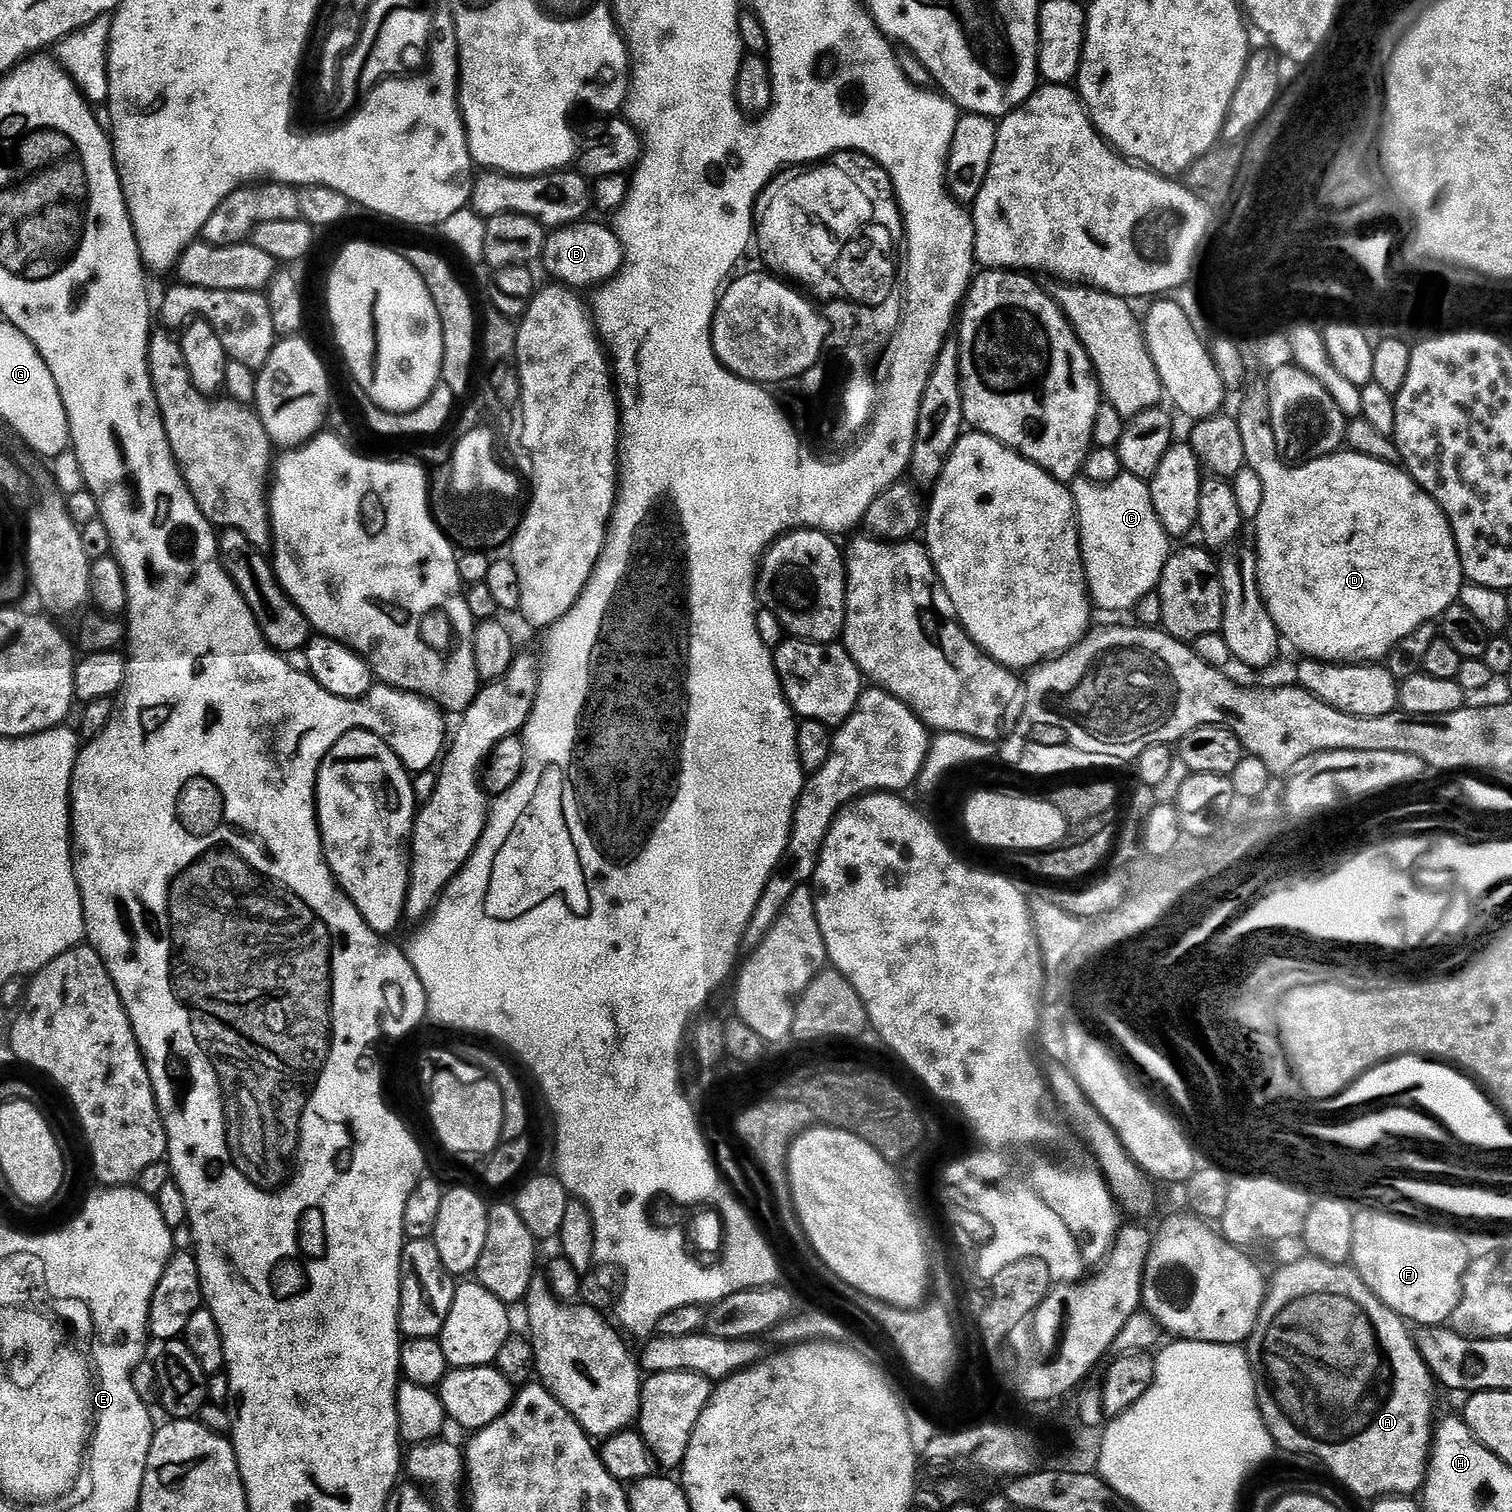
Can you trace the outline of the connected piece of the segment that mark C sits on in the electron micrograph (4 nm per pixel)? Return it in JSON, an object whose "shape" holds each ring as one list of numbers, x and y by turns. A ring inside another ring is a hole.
{"shape":[[1081,474,1071,481,1076,500,1076,522,1080,529,1080,553,1088,579,1088,594,1097,609,1104,612,1128,612,1139,600,1155,593,1160,587,1162,570,1170,555,1170,538,1154,514,1151,487,1136,476,1122,474,1105,484,1090,482]]}

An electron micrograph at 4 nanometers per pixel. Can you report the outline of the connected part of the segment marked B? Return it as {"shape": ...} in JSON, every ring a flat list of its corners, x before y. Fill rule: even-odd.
{"shape":[[566,224,547,233,544,241,542,265,553,276,553,281,573,290,580,288,599,289,613,280,624,265,624,247,615,231,604,224]]}

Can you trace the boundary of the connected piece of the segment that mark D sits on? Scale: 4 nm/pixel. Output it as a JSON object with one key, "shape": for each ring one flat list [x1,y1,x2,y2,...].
{"shape":[[1249,379,1243,389,1243,396,1244,401,1240,404,1240,412,1237,411,1235,417,1238,422,1238,431,1242,433,1242,447,1246,449,1244,462,1247,468,1254,470,1254,474,1258,474,1258,478,1262,478,1262,510,1258,510,1258,518,1254,522,1256,573,1264,605,1277,632,1287,643,1289,640,1298,651,1304,652,1300,654,1313,660,1333,664,1383,661,1389,650,1398,642,1402,642,1402,638,1406,638,1406,634,1412,634,1418,626,1423,624,1439,621,1442,610,1446,610,1446,606,1455,604,1460,599,1460,589,1464,587,1466,581,1456,539,1446,514,1440,509,1438,502,1430,498,1430,494,1420,489,1419,484,1403,467,1378,462,1378,458,1366,458,1357,452,1337,450,1331,456,1320,456,1316,460,1286,462,1284,457,1278,454,1278,446,1274,442,1267,383,1263,379]]}

